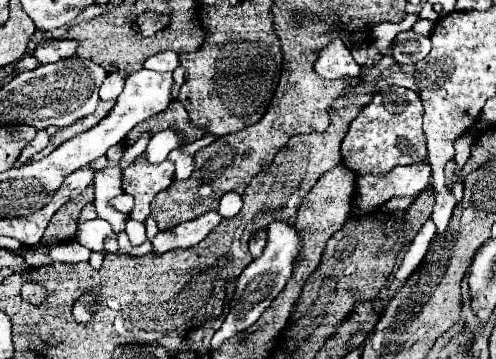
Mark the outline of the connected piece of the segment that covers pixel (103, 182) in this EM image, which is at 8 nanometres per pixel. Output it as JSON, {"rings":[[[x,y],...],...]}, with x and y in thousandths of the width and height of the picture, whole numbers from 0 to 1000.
{"rings":[[[230,407],[214,423],[222,457],[214,474],[206,479],[194,479],[194,496],[190,496],[190,524],[194,524],[194,557],[190,557],[190,574],[194,574],[194,591],[198,591],[198,607],[210,607],[226,624],[230,646],[242,646],[250,641],[250,624],[254,624],[254,602],[242,596],[226,568],[222,557],[238,540],[246,540],[246,479],[238,468],[238,446],[250,423],[250,407]]]}

